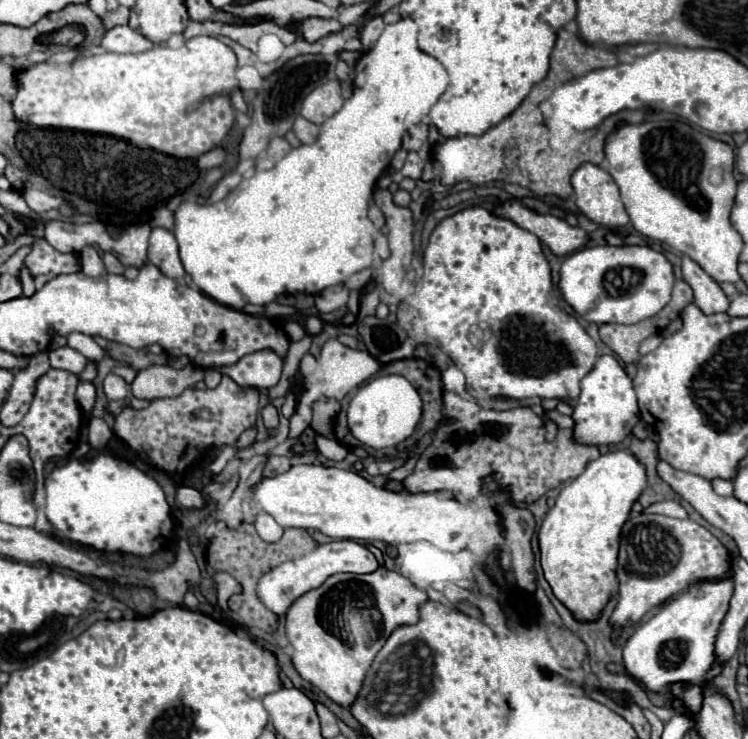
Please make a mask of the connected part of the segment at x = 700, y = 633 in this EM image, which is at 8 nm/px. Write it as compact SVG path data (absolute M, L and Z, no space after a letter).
M732 578L698 582L678 598L660 608L656 616L644 622L622 650L624 666L632 678L640 680L652 692L666 692L672 684L694 684L704 678L714 662L714 640L732 596Z

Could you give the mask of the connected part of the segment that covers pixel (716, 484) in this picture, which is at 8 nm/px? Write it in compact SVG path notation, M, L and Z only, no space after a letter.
M714 478L710 480L712 488L716 494L722 494L722 496L730 496L732 494L732 482L730 480L724 480L724 478Z

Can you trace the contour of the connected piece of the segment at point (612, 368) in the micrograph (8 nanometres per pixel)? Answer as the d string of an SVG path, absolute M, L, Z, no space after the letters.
M600 356L596 360L596 366L582 378L582 392L574 406L572 418L576 420L574 426L574 438L580 444L620 444L634 428L634 424L640 422L636 394L632 388L632 380L626 376L624 368L614 356Z

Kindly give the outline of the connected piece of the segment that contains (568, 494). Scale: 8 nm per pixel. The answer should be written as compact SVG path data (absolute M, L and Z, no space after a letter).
M614 450L606 452L600 458L586 464L586 470L564 486L558 494L554 508L546 514L542 528L538 532L540 544L540 562L546 580L550 582L556 598L564 602L574 618L578 620L596 620L606 606L606 602L618 592L616 580L616 558L618 558L618 540L624 522L630 516L632 504L640 498L642 490L646 488L646 466L632 454L630 450Z

